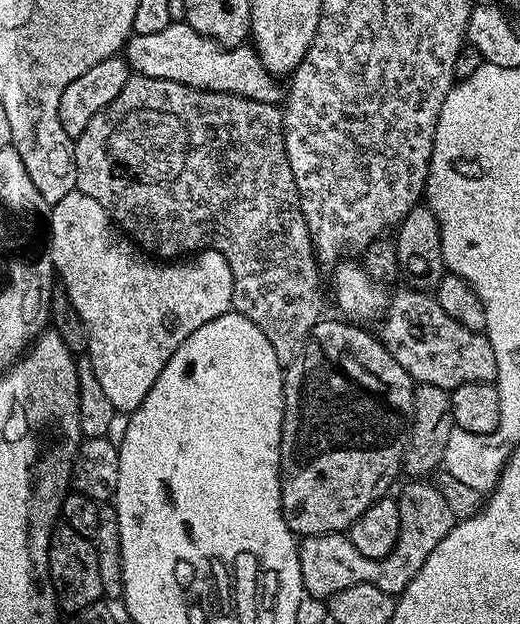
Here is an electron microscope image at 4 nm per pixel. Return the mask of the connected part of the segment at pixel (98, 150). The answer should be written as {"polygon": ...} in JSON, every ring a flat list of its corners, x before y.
{"polygon":[[141,73,129,76,126,87,118,91,118,99,90,123,86,123,86,131,75,138,76,150,76,189,79,192,90,195,102,203,102,207,108,212,113,222,145,254,156,259,180,259,185,255,195,255,206,249,218,251,230,263,232,272,232,309,241,313,246,319,250,319,270,339,270,347,278,355,278,363,281,367,287,367,294,363,297,353,304,348,308,341,312,328,322,320,320,304,324,301,324,293,320,290,320,272,322,266,316,259,316,248,312,245,310,231,306,227,304,212,300,206,300,192,294,183,294,171,290,171,290,159,286,155,286,143,284,142,284,114,280,105,270,103,258,103,254,99,239,97,233,93,211,93,205,89,186,87,182,83,174,83,170,79,154,79]]}

